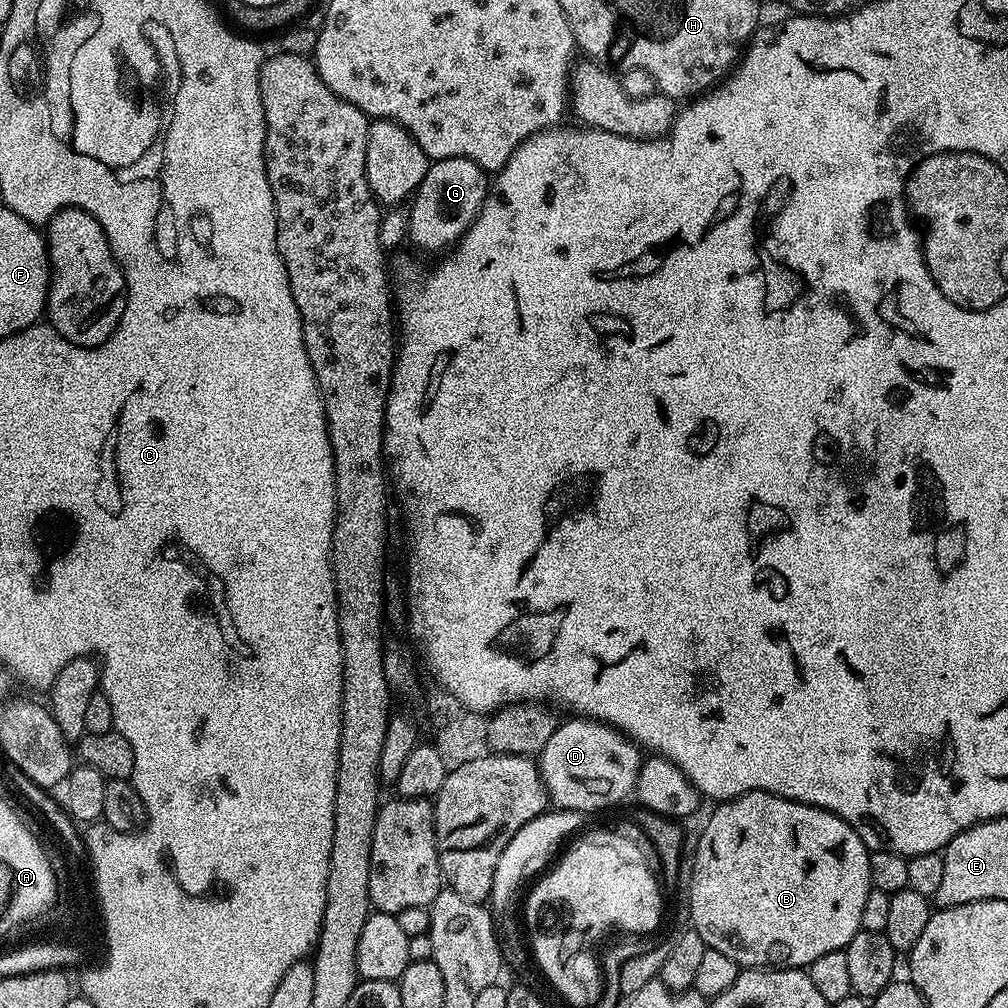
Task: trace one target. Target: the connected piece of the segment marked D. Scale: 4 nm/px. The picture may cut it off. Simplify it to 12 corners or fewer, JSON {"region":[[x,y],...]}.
{"region":[[557,723],[538,767],[557,809],[636,786],[642,749],[610,724]]}

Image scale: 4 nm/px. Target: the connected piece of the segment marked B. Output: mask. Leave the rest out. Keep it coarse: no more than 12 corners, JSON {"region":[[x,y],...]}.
{"region":[[717,803],[691,927],[745,968],[847,949],[870,849],[825,808]]}

